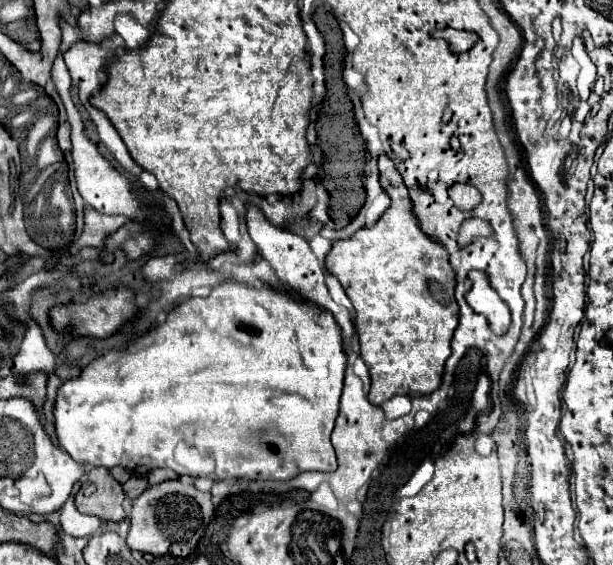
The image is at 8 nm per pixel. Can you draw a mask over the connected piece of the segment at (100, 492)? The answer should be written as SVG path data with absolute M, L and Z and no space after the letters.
M93 467L87 473L85 485L93 485L95 491L91 495L85 495L85 489L81 489L75 497L75 505L85 515L95 515L105 521L123 521L127 515L123 511L123 487L117 483L111 473L105 467Z

